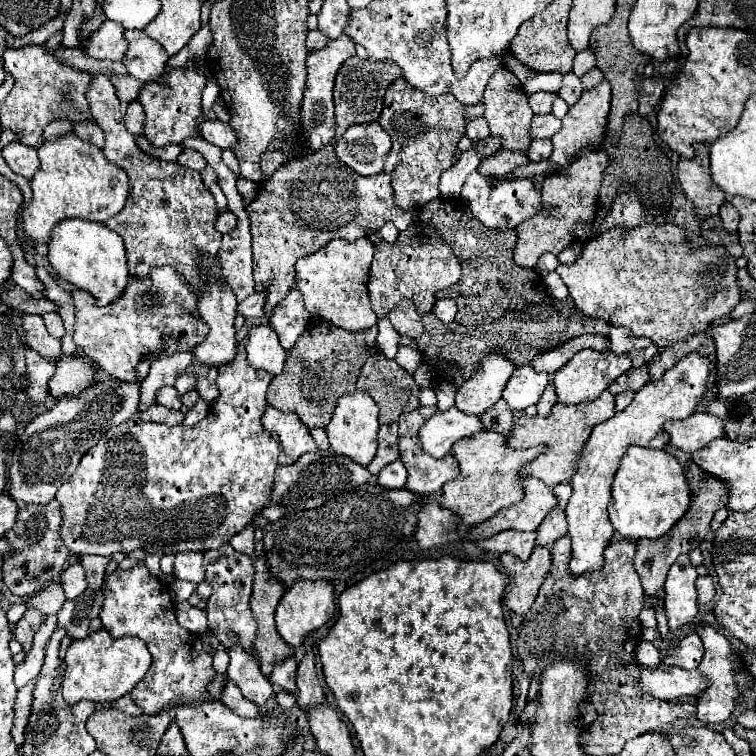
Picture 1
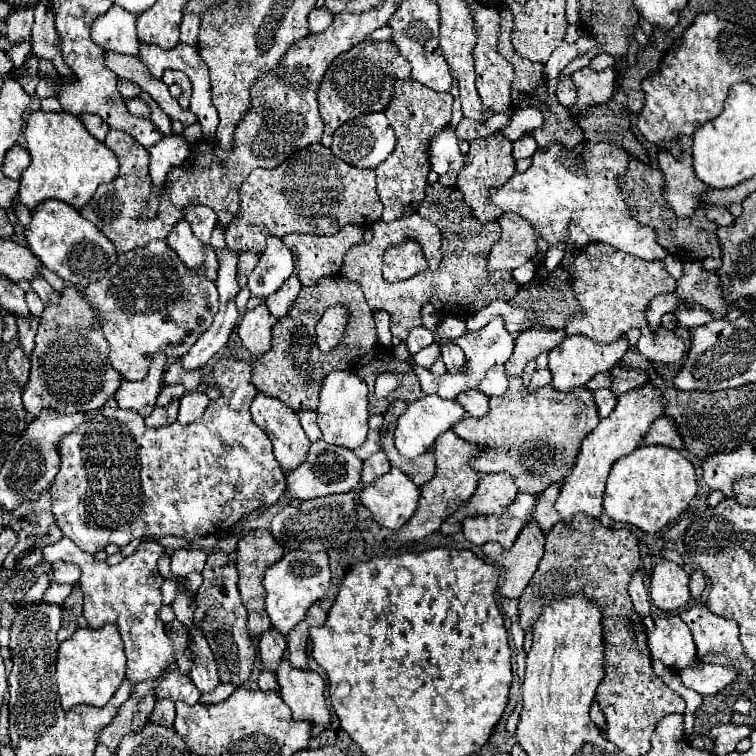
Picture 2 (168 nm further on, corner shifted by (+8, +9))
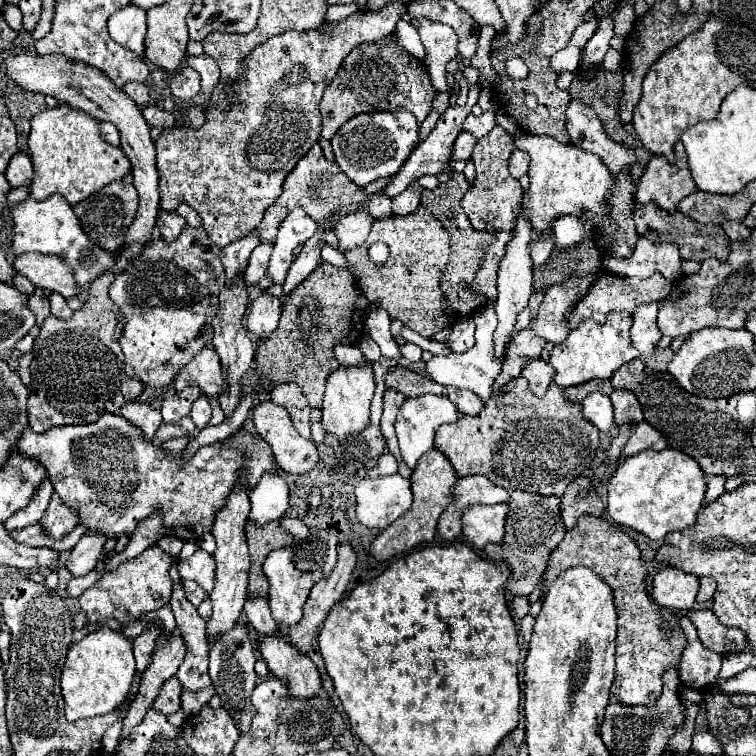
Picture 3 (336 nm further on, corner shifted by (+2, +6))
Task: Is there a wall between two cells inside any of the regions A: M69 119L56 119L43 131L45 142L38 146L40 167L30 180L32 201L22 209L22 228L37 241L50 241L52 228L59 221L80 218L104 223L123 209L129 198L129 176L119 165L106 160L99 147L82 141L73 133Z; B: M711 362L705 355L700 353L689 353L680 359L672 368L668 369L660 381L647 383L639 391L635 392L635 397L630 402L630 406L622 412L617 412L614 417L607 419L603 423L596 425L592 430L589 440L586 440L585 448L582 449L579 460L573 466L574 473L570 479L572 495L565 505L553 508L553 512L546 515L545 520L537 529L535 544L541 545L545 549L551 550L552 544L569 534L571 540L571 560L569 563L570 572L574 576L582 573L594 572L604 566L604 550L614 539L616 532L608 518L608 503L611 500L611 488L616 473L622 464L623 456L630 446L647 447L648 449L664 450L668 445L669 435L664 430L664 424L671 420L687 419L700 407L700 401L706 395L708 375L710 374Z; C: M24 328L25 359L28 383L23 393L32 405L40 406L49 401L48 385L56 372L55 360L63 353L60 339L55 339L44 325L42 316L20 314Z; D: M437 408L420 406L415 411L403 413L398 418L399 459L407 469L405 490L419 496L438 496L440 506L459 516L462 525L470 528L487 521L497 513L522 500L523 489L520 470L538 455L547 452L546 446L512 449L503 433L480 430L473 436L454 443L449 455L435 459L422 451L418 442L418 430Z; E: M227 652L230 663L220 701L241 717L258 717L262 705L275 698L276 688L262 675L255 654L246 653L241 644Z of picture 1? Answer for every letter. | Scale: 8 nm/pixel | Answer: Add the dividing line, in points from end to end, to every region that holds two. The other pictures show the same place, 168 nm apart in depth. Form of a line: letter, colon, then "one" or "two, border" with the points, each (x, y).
A: two, border (72, 132), (65, 132), (45, 140)
B: two, border (564, 505), (564, 516), (568, 533)
C: two, border (27, 346), (41, 354), (54, 360)
D: two, border (450, 453), (457, 463), (459, 472), (440, 489), (438, 495)
E: two, border (227, 678), (239, 688), (239, 691), (246, 698), (260, 708)

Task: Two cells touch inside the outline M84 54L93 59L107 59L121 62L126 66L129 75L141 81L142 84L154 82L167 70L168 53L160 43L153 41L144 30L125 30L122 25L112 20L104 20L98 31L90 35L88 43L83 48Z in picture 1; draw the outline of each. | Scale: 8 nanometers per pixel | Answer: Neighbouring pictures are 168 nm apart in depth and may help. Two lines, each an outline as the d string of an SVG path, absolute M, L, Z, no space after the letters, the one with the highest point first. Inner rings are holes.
M104 20L98 31L90 35L84 54L93 59L121 62L128 49L125 29L112 20Z
M125 30L125 36L128 49L121 63L126 66L128 74L142 84L158 81L167 70L168 53L144 30Z

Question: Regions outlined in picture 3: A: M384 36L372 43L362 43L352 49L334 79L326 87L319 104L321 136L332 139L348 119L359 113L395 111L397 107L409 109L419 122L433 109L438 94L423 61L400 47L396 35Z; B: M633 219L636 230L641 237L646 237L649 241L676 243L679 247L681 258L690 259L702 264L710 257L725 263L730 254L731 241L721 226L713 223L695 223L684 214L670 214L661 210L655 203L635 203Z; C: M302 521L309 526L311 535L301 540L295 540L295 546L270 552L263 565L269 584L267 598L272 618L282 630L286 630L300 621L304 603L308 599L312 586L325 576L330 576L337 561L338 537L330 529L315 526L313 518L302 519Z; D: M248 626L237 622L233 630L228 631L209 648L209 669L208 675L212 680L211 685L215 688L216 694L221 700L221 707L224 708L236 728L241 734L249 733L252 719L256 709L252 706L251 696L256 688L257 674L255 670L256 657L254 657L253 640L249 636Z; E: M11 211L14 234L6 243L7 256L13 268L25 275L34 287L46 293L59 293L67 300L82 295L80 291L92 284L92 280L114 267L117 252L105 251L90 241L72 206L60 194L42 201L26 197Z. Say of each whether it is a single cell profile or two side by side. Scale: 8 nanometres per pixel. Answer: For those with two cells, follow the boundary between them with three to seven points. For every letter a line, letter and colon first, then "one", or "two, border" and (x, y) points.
A: one
B: one
C: one
D: one
E: two, border (11, 259), (19, 254), (30, 251), (58, 254), (73, 269), (75, 281), (83, 287)

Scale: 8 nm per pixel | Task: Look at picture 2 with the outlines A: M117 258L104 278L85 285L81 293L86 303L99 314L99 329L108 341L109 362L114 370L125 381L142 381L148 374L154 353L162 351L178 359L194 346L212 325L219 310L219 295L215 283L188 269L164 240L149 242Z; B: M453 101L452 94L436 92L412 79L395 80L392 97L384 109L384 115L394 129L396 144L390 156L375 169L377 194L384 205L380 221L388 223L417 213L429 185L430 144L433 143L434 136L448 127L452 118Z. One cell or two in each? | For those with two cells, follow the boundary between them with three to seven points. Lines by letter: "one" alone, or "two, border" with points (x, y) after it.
A: one
B: one

